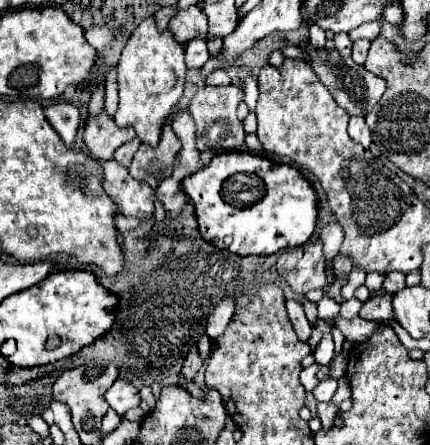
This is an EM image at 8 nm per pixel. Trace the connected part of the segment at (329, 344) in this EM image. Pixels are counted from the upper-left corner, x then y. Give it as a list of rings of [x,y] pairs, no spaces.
[[[325,335],[325,337],[321,339],[321,343],[317,345],[317,349],[315,349],[313,355],[315,355],[315,361],[319,361],[319,365],[323,365],[323,363],[329,363],[329,361],[331,361],[333,353],[335,353],[333,337],[331,337],[331,335]]]

